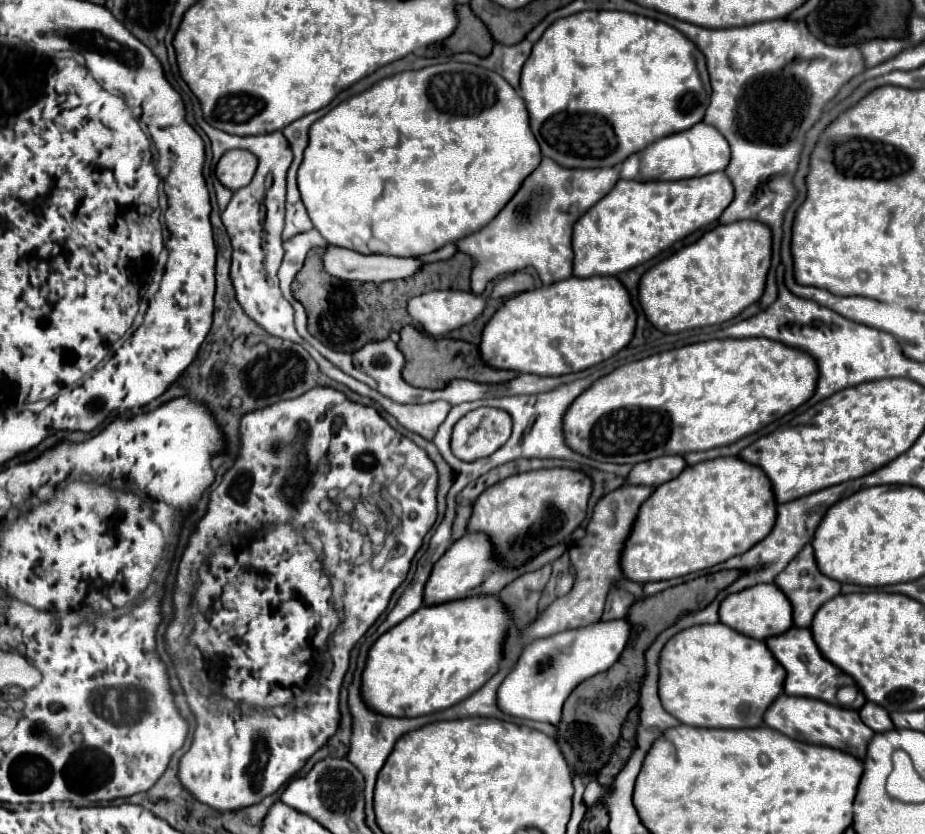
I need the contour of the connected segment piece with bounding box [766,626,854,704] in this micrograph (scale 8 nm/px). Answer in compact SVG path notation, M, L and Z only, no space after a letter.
M792 626L788 632L768 638L766 640L768 648L772 650L774 658L786 668L786 684L784 684L784 692L790 696L806 696L806 698L816 698L828 704L838 704L836 702L836 692L842 686L854 686L854 680L842 672L840 668L836 668L832 662L828 662L822 652L818 650L812 632L808 628L798 628Z

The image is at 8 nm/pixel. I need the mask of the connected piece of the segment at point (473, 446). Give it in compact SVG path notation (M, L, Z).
M478 408L468 412L452 432L452 452L464 462L474 462L494 454L512 432L512 418L498 408Z

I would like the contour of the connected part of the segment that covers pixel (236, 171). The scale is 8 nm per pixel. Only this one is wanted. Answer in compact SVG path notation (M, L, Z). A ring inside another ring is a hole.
M228 150L216 166L216 176L226 188L240 190L250 184L256 172L256 166L258 166L258 158L252 152Z

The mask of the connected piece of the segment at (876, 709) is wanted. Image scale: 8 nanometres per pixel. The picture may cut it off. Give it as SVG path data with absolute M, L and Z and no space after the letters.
M866 702L864 708L860 708L860 716L862 720L874 730L874 732L888 732L894 728L888 712L878 706L878 704L872 704L872 702Z

